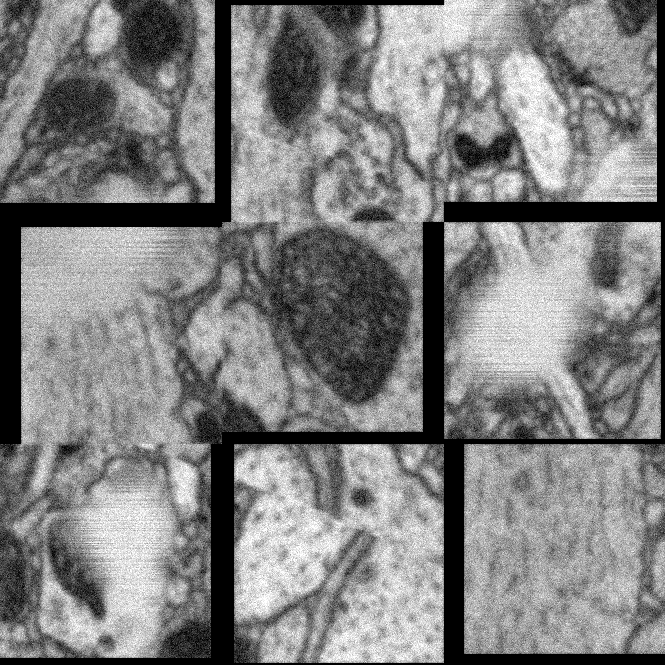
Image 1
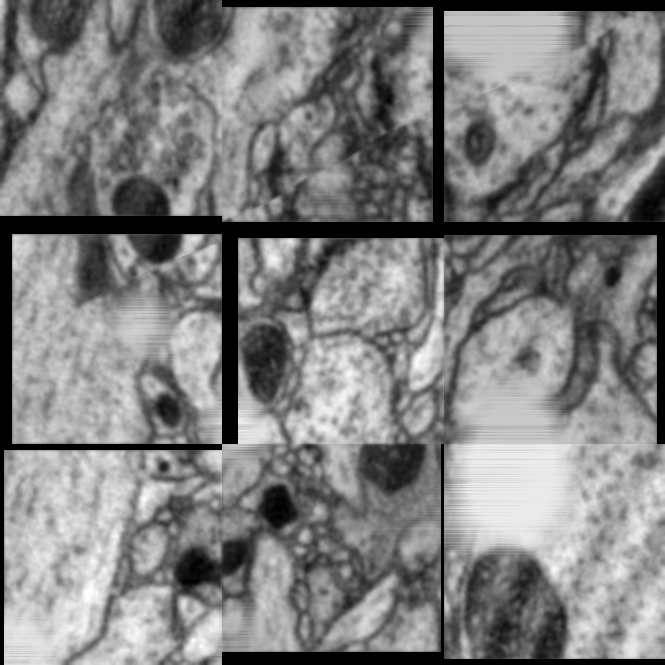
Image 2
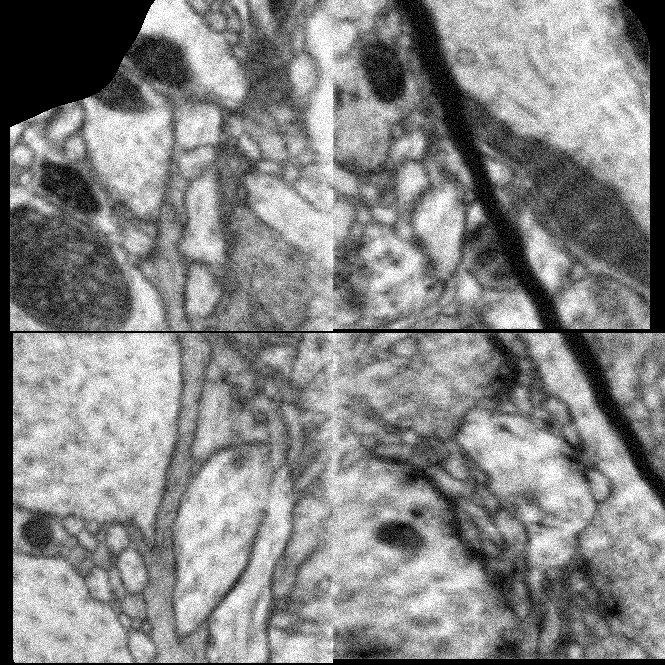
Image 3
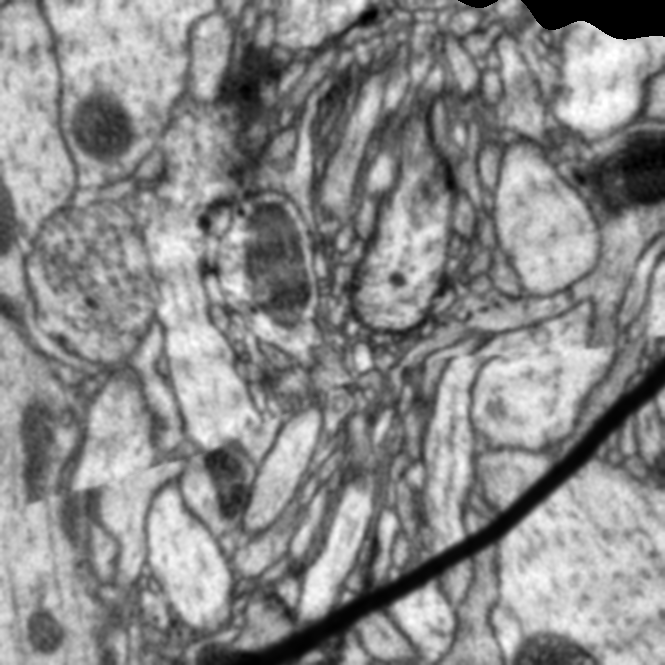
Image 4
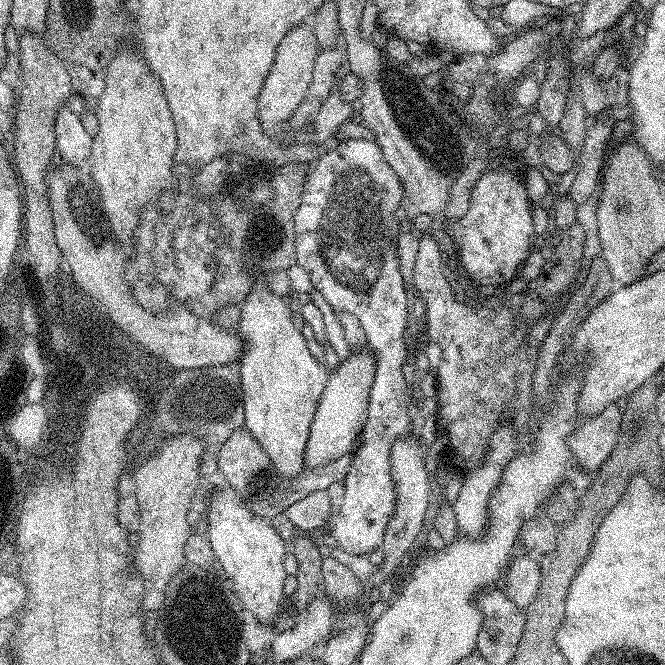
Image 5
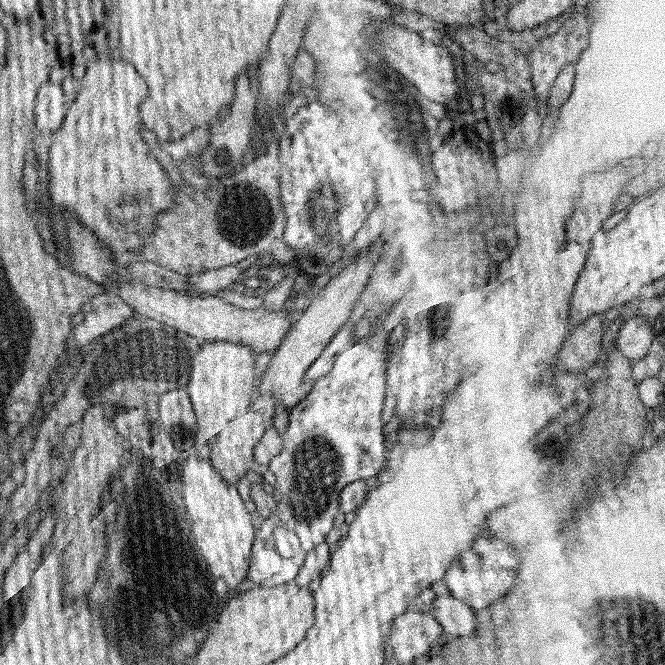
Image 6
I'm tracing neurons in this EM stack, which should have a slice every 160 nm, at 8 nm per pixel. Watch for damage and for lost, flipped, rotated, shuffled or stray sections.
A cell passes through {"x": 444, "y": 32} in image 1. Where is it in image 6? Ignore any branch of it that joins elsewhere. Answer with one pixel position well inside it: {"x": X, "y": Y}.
{"x": 329, "y": 311}

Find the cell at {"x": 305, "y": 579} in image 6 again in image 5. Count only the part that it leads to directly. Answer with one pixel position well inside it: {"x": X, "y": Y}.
{"x": 338, "y": 653}

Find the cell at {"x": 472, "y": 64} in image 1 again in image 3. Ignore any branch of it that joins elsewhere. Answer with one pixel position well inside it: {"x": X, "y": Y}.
{"x": 408, "y": 179}

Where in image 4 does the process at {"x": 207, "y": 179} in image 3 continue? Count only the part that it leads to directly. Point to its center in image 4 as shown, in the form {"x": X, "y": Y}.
{"x": 427, "y": 617}

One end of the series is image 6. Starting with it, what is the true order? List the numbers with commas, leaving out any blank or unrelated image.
6, 5, 4, 3, 2, 1

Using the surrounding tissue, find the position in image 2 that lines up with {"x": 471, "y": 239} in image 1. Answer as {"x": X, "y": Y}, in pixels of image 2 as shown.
{"x": 319, "y": 76}

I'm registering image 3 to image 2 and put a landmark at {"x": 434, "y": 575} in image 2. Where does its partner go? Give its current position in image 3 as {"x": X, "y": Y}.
{"x": 170, "y": 259}

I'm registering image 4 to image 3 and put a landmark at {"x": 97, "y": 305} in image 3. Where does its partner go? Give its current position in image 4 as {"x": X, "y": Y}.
{"x": 545, "y": 646}

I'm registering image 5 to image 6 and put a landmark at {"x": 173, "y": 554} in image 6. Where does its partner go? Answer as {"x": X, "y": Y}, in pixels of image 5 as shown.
{"x": 200, "y": 617}

